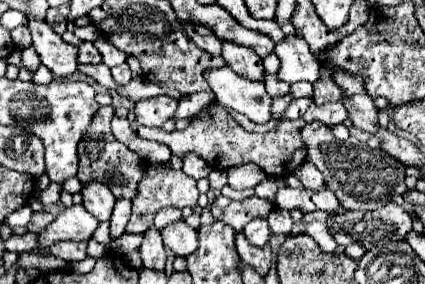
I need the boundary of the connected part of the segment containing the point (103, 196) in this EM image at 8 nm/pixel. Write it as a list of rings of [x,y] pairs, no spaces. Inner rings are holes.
[[[86,184],[82,188],[82,196],[84,196],[84,208],[100,222],[110,220],[116,198],[112,196],[112,192],[108,192],[108,188],[104,188],[104,184]]]

